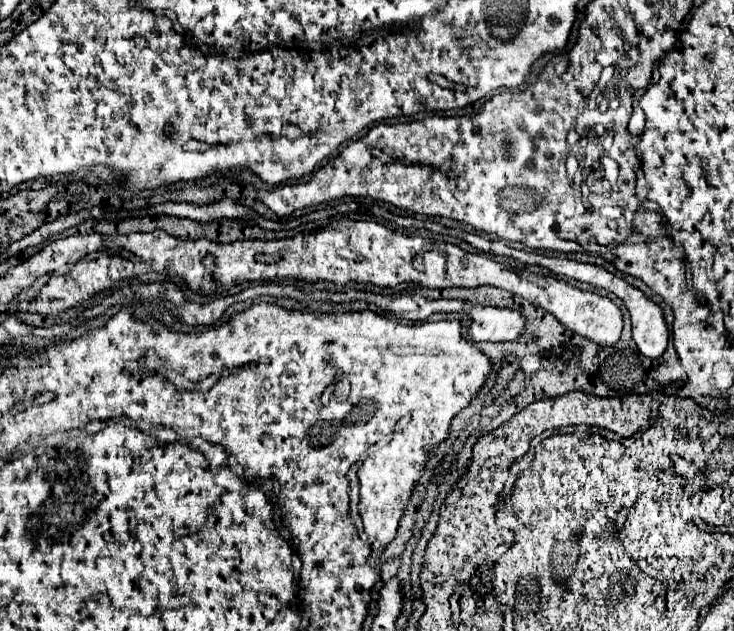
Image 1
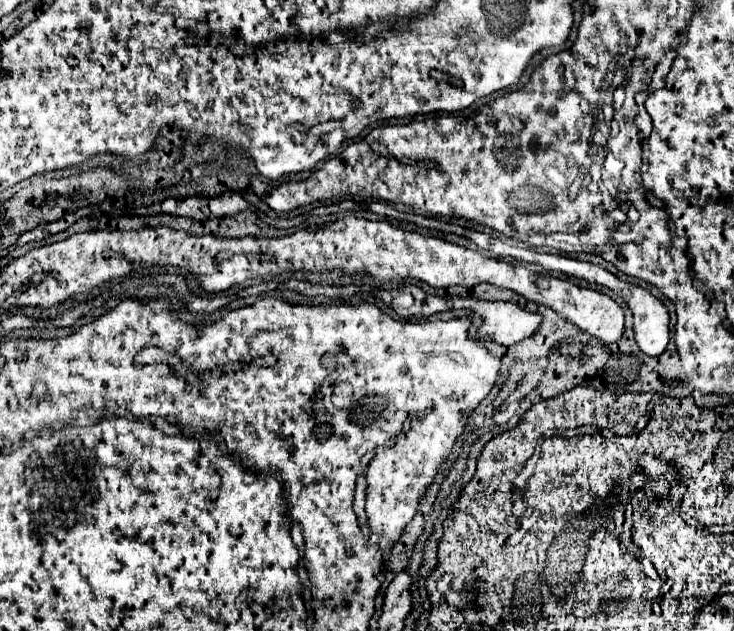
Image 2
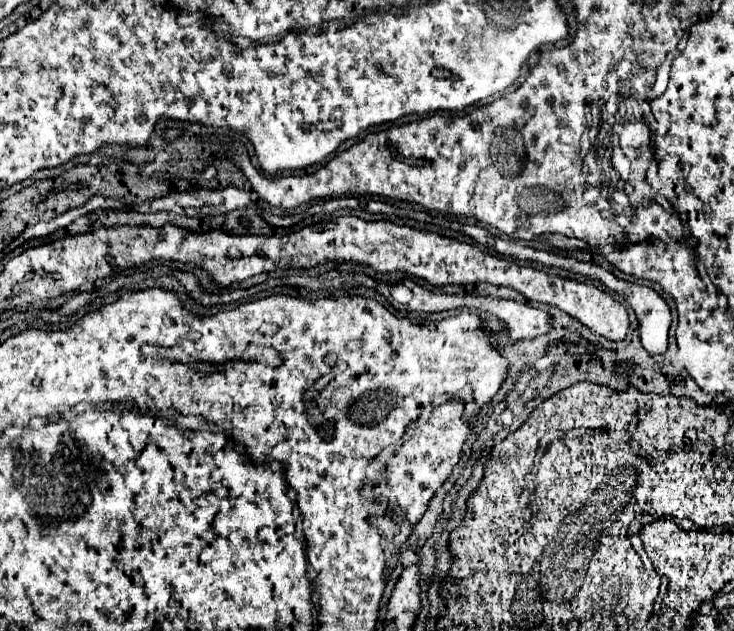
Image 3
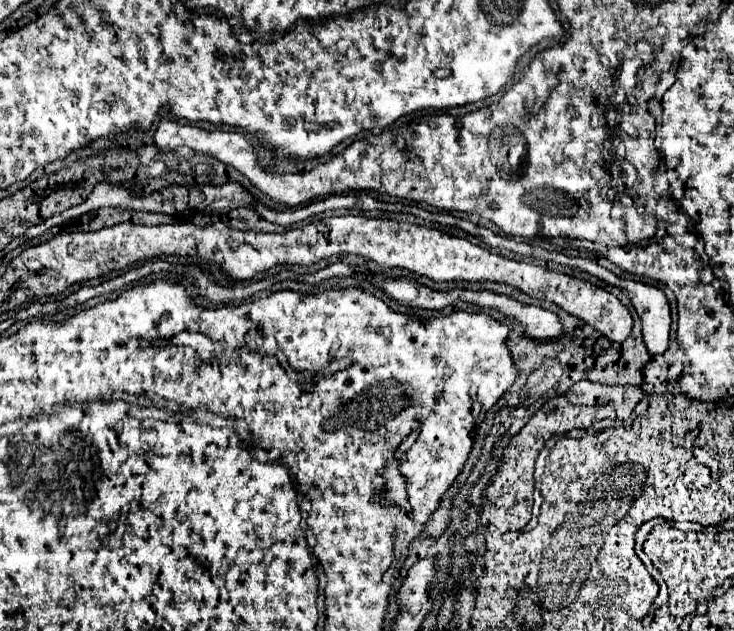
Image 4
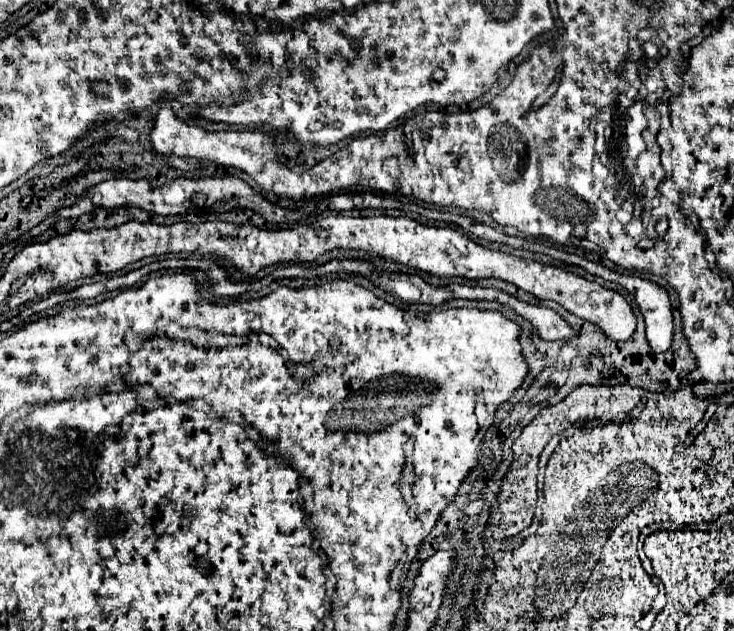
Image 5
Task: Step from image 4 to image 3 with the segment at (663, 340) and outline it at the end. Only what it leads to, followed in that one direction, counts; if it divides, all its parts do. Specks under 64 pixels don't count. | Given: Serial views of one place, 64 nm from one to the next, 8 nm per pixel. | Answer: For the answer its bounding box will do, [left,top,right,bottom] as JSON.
[488,238,670,356]

